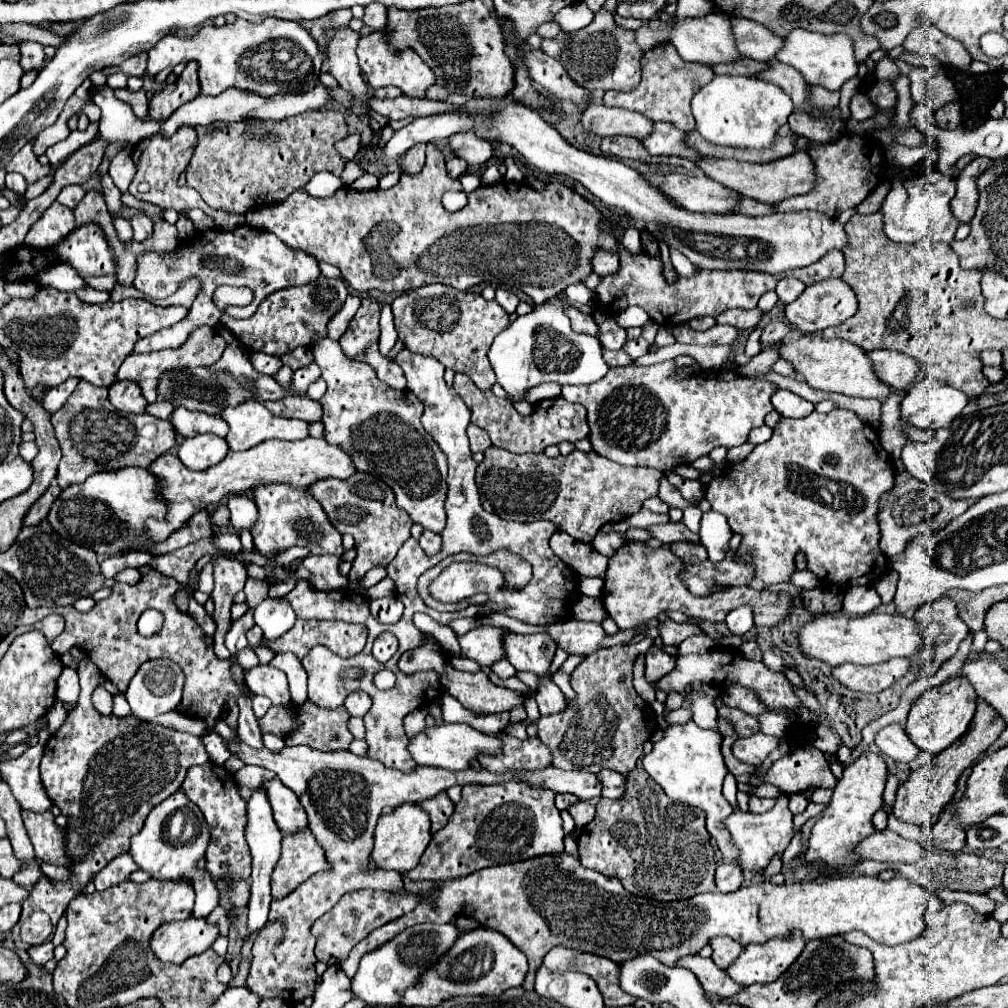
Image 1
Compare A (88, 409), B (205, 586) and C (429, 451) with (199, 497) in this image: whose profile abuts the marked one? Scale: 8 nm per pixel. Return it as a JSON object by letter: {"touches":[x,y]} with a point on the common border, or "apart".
{"A":{"touches":[158,457]},"B":"apart","C":{"touches":[344,449]}}

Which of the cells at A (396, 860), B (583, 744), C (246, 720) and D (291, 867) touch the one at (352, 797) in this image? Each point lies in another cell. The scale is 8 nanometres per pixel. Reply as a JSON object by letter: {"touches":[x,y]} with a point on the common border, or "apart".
{"A":{"touches":[371,836]},"B":{"touches":[574,770]},"C":{"touches":[249,745]},"D":{"touches":[313,873]}}

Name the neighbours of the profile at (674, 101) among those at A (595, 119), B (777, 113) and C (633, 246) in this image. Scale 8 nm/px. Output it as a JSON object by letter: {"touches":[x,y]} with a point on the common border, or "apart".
{"A":{"touches":[630,110]},"B":{"touches":[692,98]},"C":"apart"}

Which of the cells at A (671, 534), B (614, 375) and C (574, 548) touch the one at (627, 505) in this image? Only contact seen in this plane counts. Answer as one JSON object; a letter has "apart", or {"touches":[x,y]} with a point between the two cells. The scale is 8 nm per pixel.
{"A":"apart","B":{"touches":[628,465]},"C":{"touches":[574,537]}}

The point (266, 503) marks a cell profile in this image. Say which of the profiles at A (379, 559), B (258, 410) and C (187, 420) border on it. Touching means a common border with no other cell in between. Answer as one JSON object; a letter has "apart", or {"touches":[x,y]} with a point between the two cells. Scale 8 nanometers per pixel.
{"A":{"touches":[325,511]},"B":"apart","C":"apart"}

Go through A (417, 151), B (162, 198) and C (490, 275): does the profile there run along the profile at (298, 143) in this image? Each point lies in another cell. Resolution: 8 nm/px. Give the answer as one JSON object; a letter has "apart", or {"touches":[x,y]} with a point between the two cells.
{"A":"apart","B":{"touches":[196,189]},"C":{"touches":[274,203]}}

